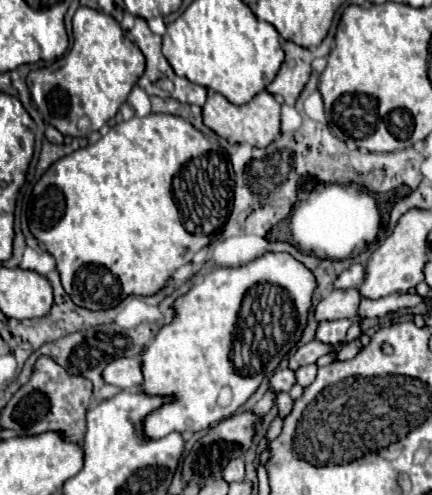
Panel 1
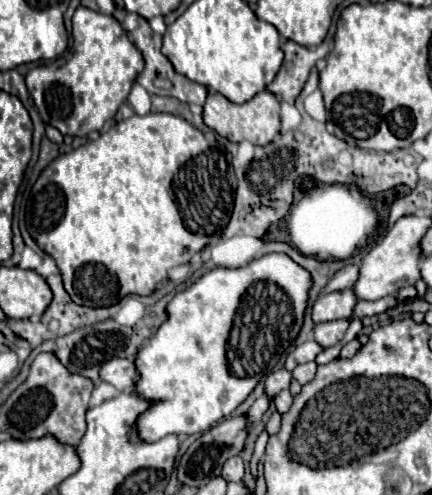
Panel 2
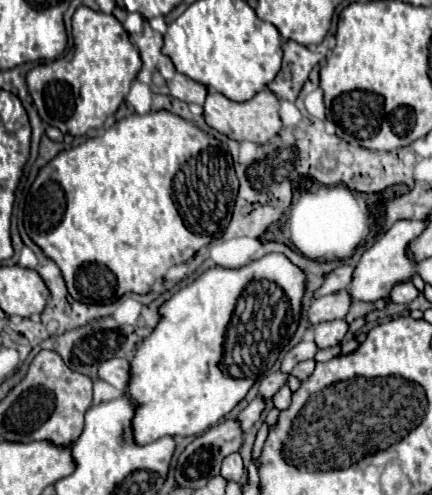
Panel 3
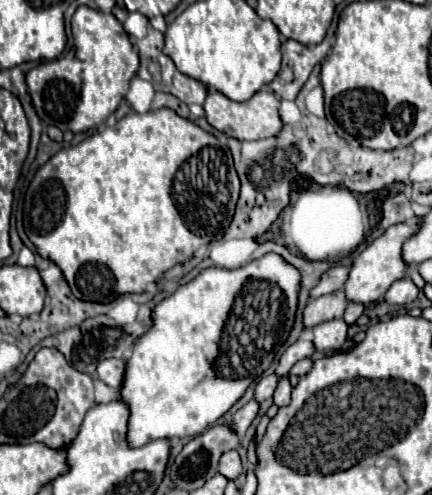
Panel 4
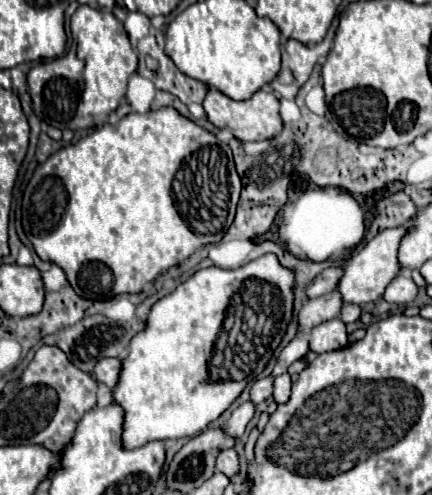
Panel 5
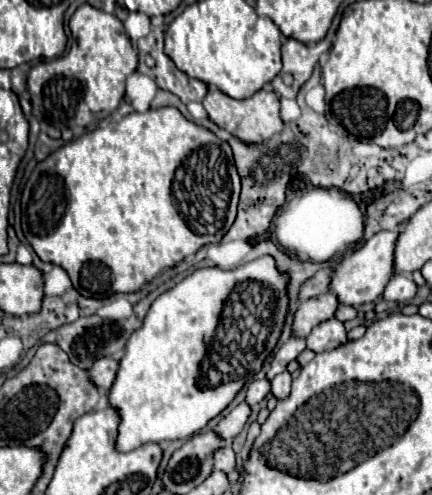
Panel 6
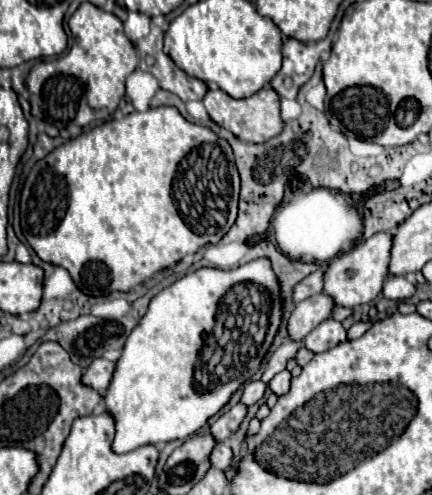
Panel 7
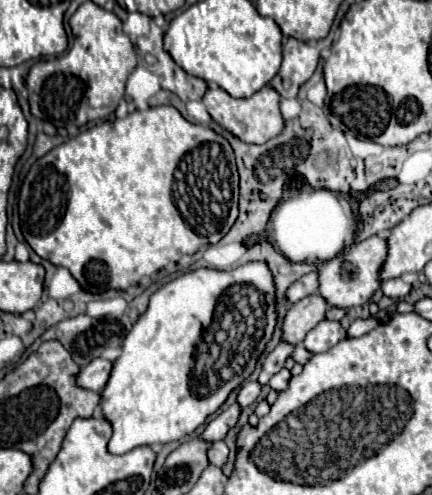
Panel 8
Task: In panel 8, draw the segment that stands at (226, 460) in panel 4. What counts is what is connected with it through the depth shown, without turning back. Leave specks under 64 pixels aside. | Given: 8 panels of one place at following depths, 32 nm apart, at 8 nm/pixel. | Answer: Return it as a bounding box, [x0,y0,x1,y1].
[208,440,228,468]

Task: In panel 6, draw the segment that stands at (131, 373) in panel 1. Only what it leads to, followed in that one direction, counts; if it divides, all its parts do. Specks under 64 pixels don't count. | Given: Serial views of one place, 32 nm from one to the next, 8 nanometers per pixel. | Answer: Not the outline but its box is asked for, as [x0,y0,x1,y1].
[88,358,118,390]

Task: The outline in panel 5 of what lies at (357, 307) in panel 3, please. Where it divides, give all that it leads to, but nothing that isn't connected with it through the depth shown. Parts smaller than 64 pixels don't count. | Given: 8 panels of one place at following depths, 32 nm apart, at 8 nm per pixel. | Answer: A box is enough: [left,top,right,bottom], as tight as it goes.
[340,304,360,322]

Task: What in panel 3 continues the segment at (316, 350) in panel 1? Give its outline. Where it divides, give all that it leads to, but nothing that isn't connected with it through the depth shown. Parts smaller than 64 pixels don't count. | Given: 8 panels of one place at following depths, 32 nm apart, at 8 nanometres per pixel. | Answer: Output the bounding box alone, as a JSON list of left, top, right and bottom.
[280,340,318,374]

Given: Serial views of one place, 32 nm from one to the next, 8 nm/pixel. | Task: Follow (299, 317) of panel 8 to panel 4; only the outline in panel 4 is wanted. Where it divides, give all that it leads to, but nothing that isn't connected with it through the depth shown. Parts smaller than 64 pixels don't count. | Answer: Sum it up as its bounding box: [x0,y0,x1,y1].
[302,290,348,330]

